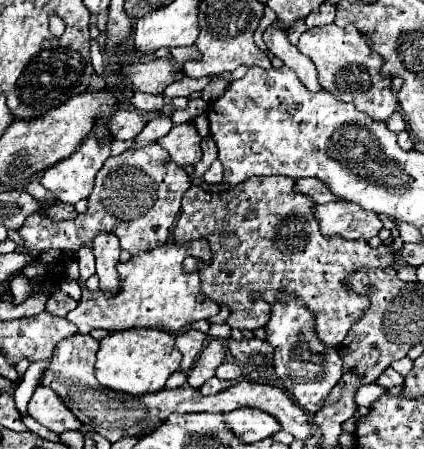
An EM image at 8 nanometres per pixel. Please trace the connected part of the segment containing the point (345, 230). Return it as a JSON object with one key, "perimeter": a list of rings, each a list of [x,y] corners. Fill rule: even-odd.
{"perimeter":[[[334,202],[316,206],[316,216],[326,236],[342,236],[346,240],[370,240],[382,230],[382,220],[376,212],[366,212],[354,202]]]}

